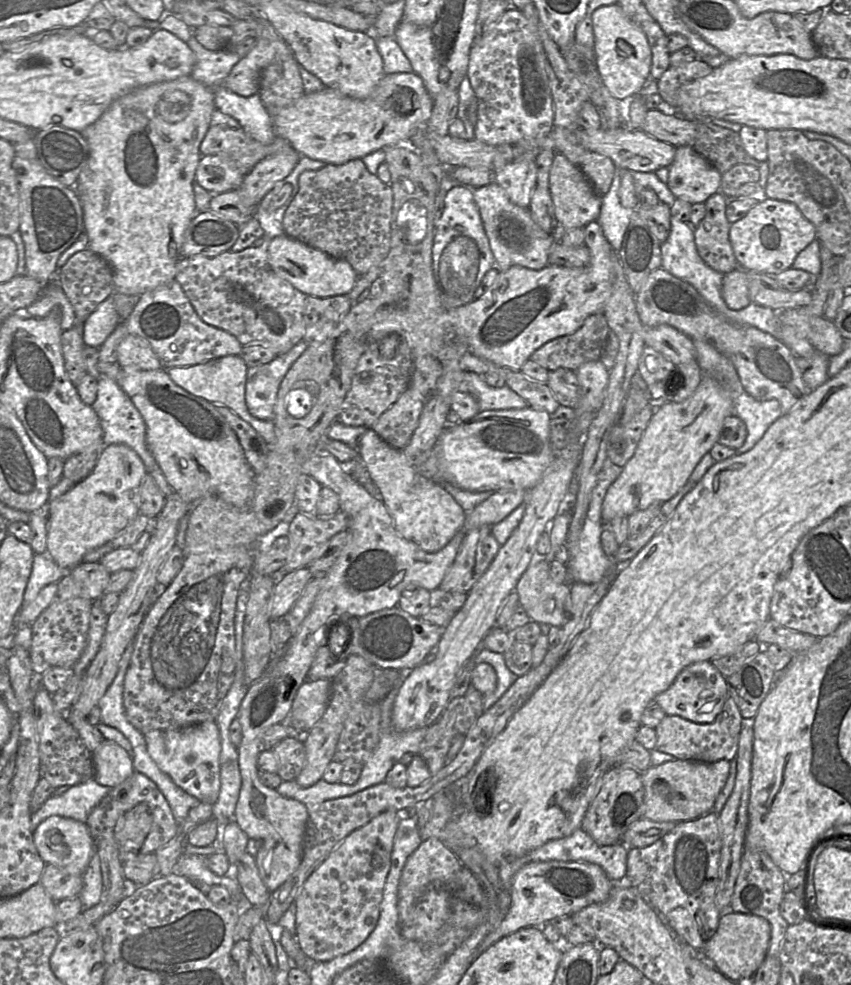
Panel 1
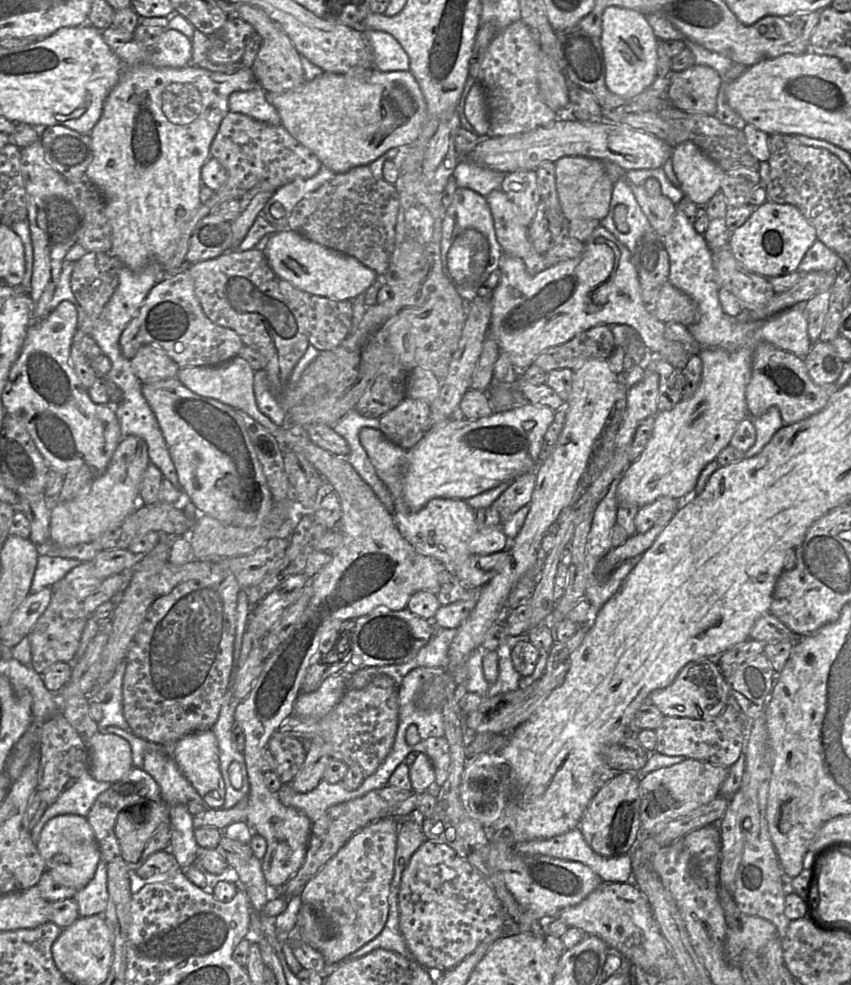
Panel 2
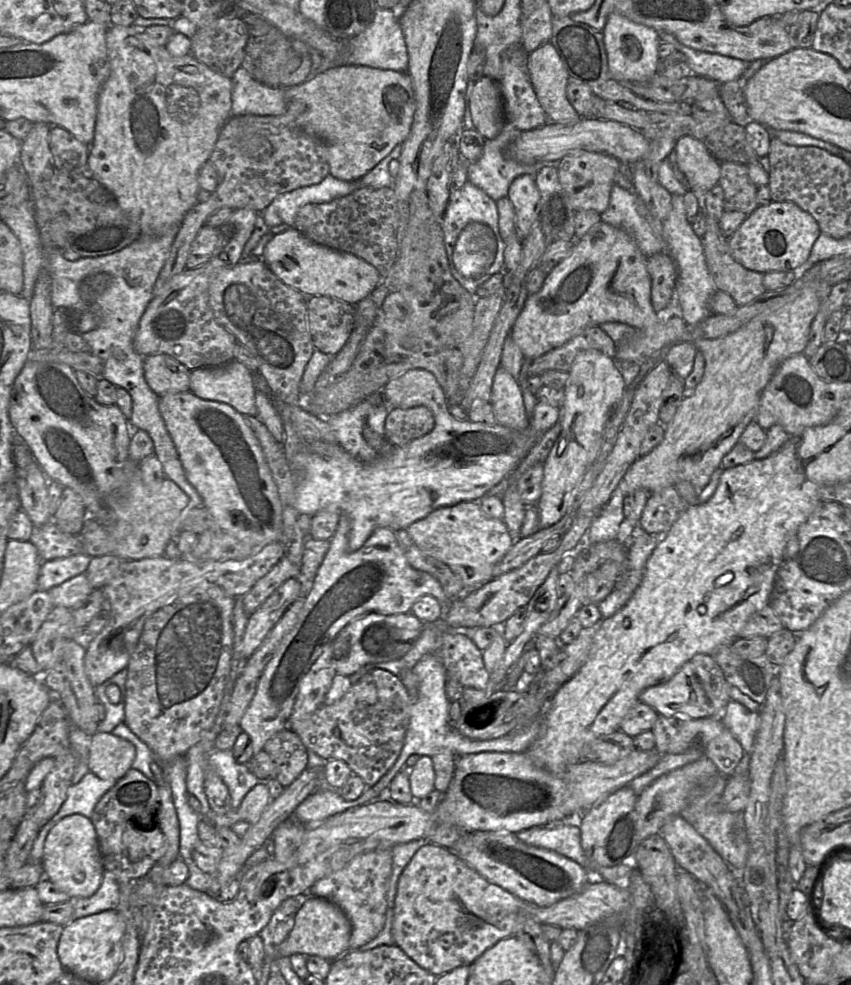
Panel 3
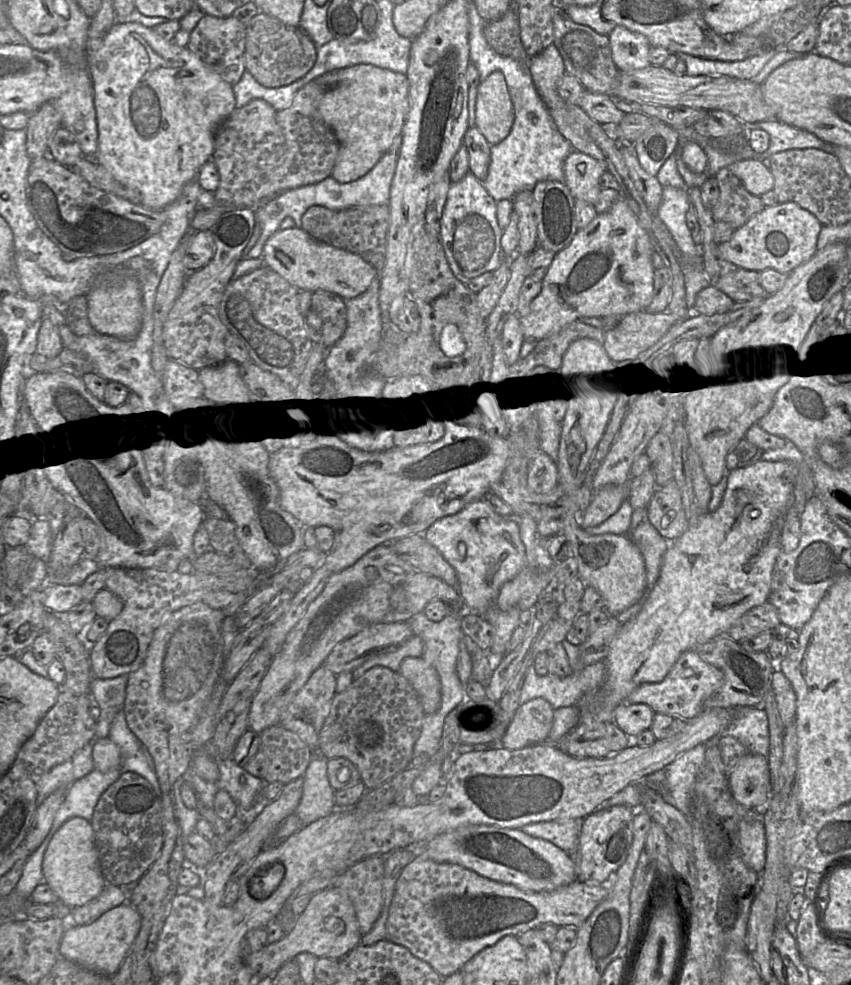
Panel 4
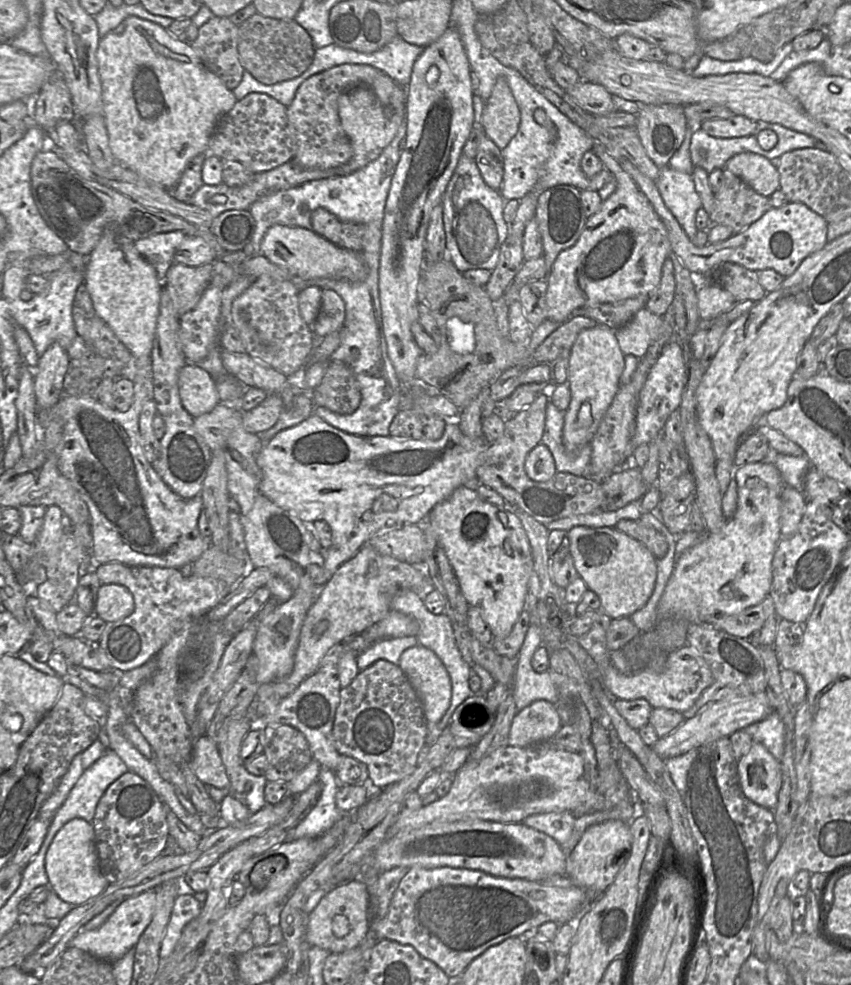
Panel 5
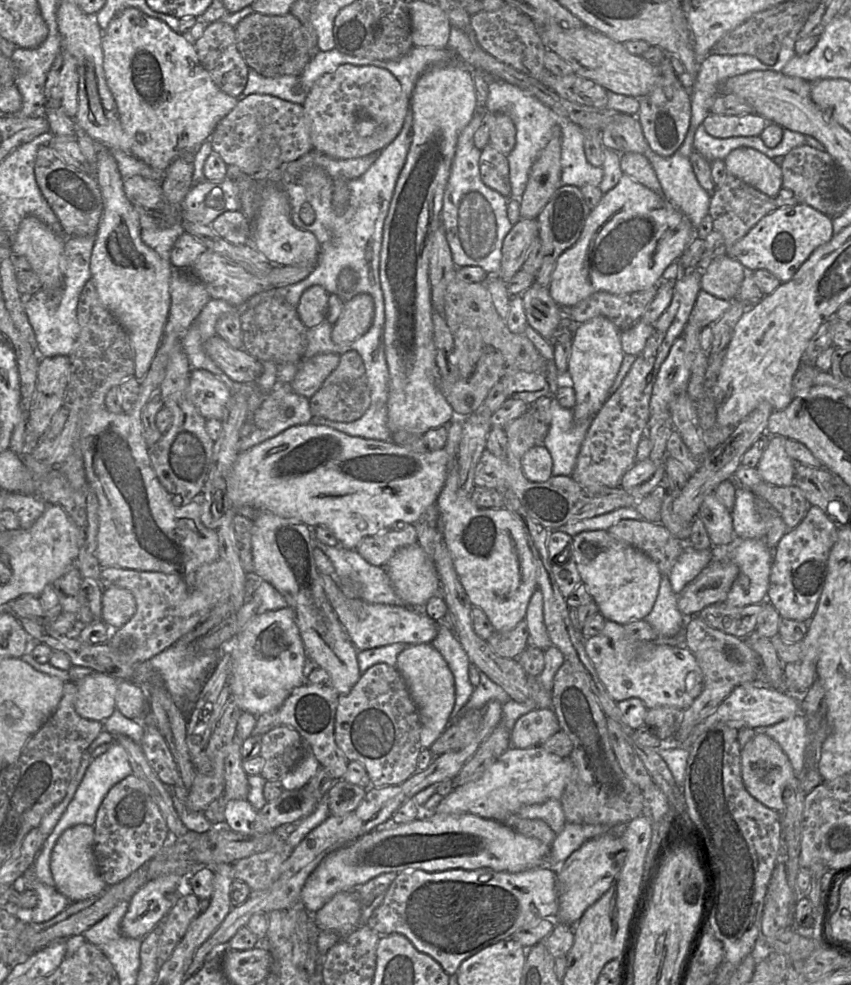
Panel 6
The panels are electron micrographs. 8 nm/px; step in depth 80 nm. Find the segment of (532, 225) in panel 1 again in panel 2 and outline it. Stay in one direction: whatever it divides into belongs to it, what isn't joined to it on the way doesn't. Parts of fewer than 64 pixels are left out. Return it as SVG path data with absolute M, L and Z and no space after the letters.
M495 189L485 196L493 217L496 238L504 254L518 257L523 260L530 275L535 275L546 268L543 254L538 253L533 247L529 236L528 227L525 226L520 216L502 189Z

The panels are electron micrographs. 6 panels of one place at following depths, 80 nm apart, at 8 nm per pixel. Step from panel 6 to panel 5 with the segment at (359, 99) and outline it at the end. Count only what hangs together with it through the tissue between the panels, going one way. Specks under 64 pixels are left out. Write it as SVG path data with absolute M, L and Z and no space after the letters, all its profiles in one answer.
M342 64L313 75L300 85L292 103L287 107L288 121L294 130L297 141L297 152L292 160L305 167L330 169L341 166L352 158L352 145L342 128L338 114L338 99L341 95L358 87L371 89L383 104L390 104L390 102L406 103L406 92L403 88L407 87L400 86L385 72L369 65Z

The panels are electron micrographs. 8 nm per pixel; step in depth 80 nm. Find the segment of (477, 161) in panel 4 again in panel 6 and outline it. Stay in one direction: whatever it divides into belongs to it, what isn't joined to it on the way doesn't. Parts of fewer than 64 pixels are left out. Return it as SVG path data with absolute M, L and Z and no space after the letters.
M488 143L482 149L479 167L483 182L491 189L509 198L511 185L507 155Z

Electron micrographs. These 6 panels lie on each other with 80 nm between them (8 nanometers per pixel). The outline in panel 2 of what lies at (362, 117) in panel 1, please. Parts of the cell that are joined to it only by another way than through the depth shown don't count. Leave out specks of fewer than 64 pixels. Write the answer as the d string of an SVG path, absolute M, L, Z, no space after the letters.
M364 69L343 74L323 72L319 77L287 92L266 91L266 100L277 110L280 125L335 174L369 165L392 148L409 146L418 137L427 117L425 99L409 70L383 72Z

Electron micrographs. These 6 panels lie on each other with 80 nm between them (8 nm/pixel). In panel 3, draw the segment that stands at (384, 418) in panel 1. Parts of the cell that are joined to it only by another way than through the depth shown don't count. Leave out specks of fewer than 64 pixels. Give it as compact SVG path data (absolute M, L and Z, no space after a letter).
M426 406L389 411L384 422L384 437L393 446L404 446L434 428L434 417Z

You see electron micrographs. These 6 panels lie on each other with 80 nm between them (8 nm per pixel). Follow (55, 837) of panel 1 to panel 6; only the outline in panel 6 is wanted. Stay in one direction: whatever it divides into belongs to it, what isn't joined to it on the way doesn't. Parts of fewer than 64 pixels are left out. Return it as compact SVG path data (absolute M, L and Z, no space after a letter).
M79 824L66 829L52 850L50 869L55 888L71 903L97 898L108 887L98 874L93 847L94 826Z

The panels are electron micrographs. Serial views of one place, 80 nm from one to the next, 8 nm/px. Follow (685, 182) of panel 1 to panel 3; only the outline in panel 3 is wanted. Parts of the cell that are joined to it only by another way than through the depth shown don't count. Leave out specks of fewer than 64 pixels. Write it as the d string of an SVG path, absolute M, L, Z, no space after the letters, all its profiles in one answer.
M692 136L679 138L674 145L678 168L686 176L690 191L703 196L714 187L720 178L720 162L706 146Z

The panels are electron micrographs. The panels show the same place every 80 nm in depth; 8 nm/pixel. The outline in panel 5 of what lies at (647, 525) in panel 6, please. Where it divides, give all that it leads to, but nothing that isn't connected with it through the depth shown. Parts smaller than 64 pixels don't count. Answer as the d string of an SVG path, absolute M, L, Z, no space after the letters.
M621 520L616 524L615 528L641 542L653 554L656 561L662 559L668 552L669 546L666 537L639 520Z

